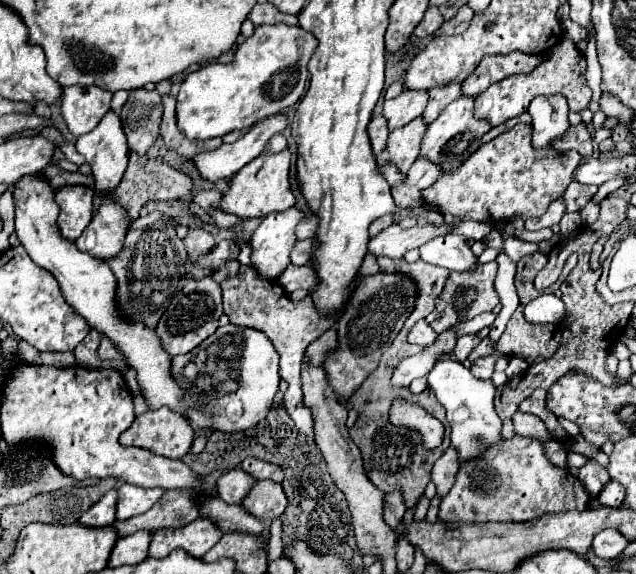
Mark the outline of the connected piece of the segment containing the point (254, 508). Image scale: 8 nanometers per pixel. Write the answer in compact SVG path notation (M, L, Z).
M268 480L256 482L248 496L242 500L244 510L250 512L254 518L262 520L264 524L270 524L272 518L280 516L286 510L286 504L288 500L282 492L282 486L270 484Z

